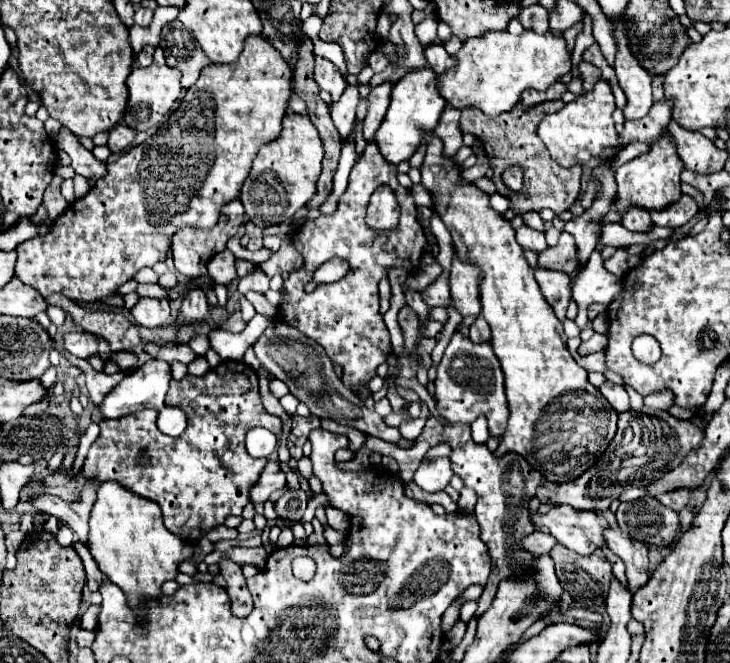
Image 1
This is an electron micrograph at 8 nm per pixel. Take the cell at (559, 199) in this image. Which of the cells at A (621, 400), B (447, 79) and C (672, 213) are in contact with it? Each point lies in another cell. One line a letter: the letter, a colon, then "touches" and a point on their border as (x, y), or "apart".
A: apart
B: touches (488, 115)
C: apart

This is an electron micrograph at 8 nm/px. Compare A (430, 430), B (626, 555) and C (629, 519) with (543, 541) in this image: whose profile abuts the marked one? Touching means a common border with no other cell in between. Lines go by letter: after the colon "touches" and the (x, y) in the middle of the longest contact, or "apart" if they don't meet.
A: touches (527, 549)
B: apart
C: apart

